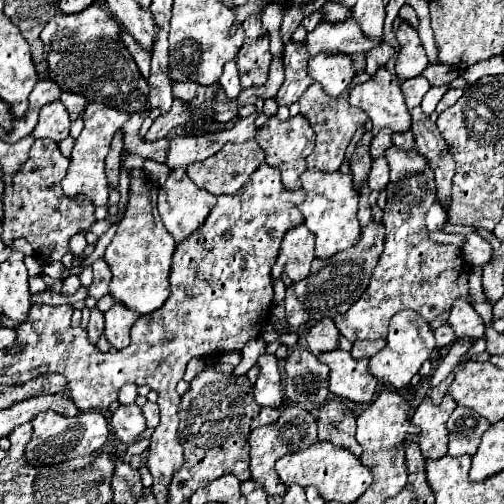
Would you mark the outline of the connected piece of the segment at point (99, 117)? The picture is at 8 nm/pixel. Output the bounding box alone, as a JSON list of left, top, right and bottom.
[63,103,129,205]

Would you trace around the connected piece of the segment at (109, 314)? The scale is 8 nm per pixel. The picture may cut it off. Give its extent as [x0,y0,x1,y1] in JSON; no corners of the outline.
[105,303,139,349]

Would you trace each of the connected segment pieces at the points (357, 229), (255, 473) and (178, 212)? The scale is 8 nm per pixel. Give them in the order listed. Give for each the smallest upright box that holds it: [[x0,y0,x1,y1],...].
[[301,169,361,259],[249,405,317,497],[157,169,215,243]]

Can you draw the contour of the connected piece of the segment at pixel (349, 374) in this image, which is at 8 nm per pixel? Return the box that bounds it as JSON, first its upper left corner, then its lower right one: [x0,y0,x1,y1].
[317,349,379,403]

